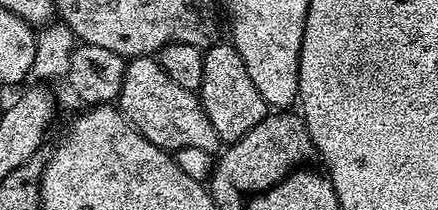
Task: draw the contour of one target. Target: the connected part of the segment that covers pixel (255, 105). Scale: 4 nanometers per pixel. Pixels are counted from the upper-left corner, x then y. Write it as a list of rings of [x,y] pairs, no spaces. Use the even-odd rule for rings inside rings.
[[[220,41],[206,48],[203,52],[205,61],[205,77],[197,92],[203,102],[209,121],[213,121],[213,129],[217,129],[217,137],[224,144],[236,143],[253,125],[257,125],[269,113],[267,102],[257,93],[257,85],[249,77],[249,69],[245,69],[245,61],[241,61],[241,53],[237,53],[235,44]]]

